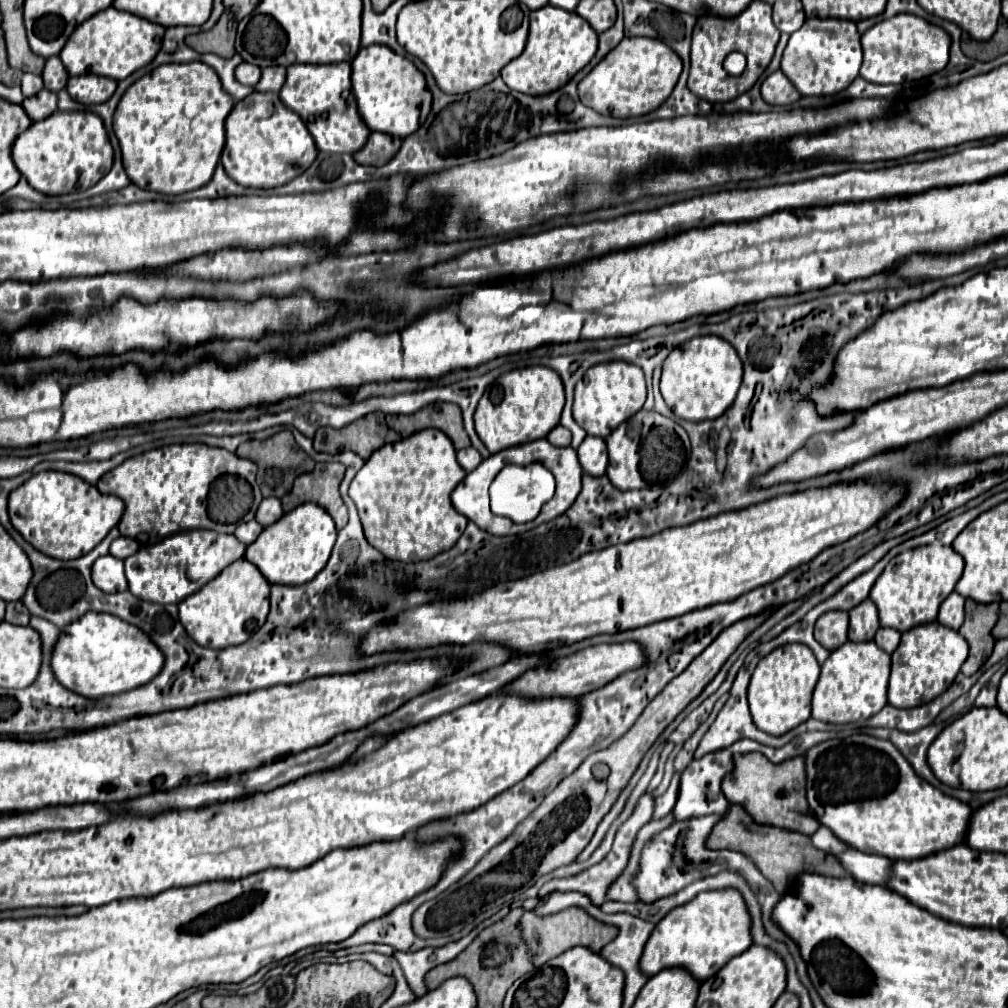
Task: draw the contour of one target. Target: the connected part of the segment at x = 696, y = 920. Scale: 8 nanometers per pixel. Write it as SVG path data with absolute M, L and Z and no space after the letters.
M718 890L692 898L684 906L670 910L652 930L644 952L640 956L638 968L644 970L644 976L652 978L666 968L682 968L692 974L694 980L704 982L718 974L724 962L742 954L752 946L750 936L750 918L748 910L734 890Z

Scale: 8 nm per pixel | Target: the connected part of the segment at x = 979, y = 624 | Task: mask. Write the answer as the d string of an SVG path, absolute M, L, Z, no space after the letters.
M966 600L966 618L960 626L960 634L966 638L970 646L970 656L962 666L962 672L966 676L972 676L978 672L978 668L988 660L994 648L992 628L998 620L998 604L980 604L974 600Z

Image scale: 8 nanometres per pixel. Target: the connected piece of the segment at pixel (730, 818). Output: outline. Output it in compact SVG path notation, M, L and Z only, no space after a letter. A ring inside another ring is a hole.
M730 804L728 812L722 816L720 822L714 824L708 840L706 840L706 848L710 850L736 850L742 852L744 856L752 858L752 862L756 864L756 868L760 868L762 876L772 882L772 886L784 894L790 886L790 880L802 872L818 872L824 876L840 876L844 878L848 872L840 866L840 862L836 862L834 856L816 850L810 844L810 836L802 836L796 832L788 832L788 830L776 830L774 826L760 826L756 822L752 822L752 818L748 818L748 814L744 814L744 810L740 810L740 806Z

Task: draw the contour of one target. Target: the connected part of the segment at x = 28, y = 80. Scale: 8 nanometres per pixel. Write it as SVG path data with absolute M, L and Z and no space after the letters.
M24 74L22 76L22 94L24 96L36 94L36 92L40 92L40 88L44 88L42 76L36 76L36 74Z

